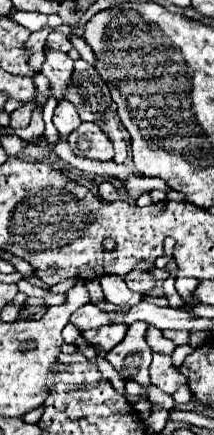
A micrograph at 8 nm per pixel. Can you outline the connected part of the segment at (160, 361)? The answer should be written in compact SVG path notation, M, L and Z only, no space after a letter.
M155 352L153 362L149 366L149 374L151 374L151 384L159 386L167 394L173 394L179 386L187 384L187 378L179 372L179 368L173 366L169 354Z

